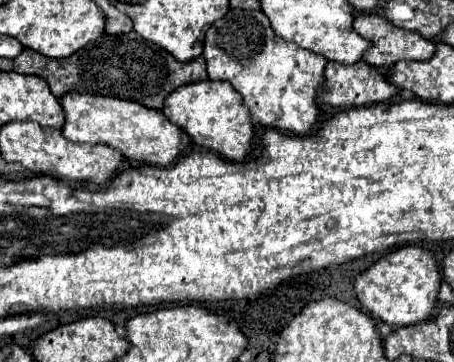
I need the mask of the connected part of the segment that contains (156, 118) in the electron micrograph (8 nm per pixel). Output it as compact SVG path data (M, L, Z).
M71 92L61 98L61 106L65 110L65 126L61 128L61 132L67 136L67 140L107 144L119 150L129 160L169 166L191 146L189 134L183 134L183 130L169 122L161 110L145 108L137 102L119 98L93 98L91 94L87 96Z

